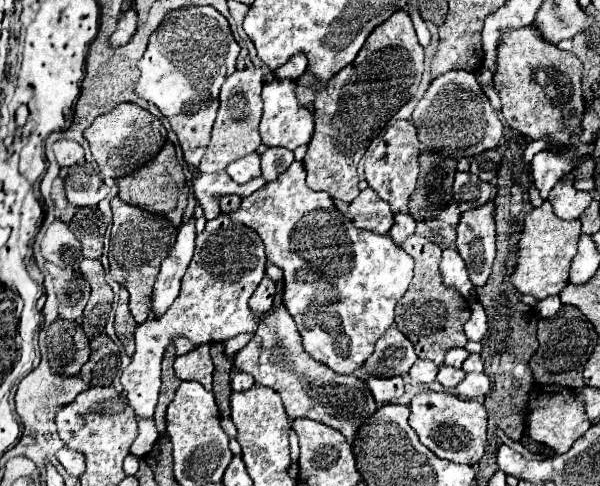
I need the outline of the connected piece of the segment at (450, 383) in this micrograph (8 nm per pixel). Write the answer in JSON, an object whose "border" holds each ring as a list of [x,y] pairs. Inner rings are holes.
{"border":[[[442,365],[440,371],[438,371],[438,381],[440,381],[446,389],[456,387],[464,377],[466,377],[466,373],[464,373],[462,369],[454,369],[454,367],[448,367],[448,365]]]}

